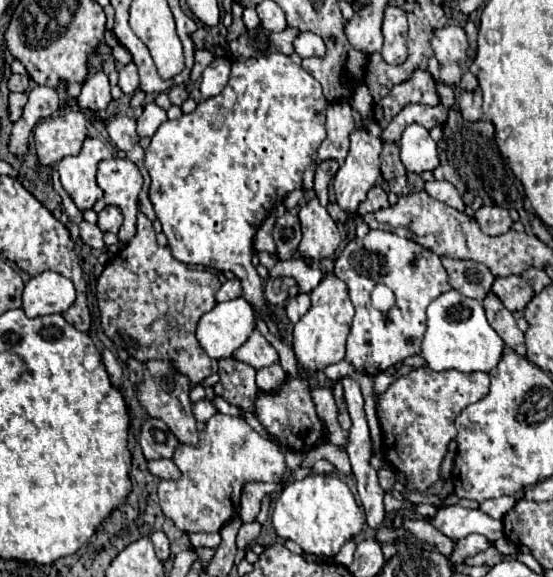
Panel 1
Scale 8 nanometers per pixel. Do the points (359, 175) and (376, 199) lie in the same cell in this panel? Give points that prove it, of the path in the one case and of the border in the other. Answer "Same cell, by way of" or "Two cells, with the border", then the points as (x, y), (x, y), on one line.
Two cells, with the border (356, 215), (358, 211), (358, 206), (366, 199), (366, 196), (368, 195), (370, 188), (373, 188), (375, 185)

